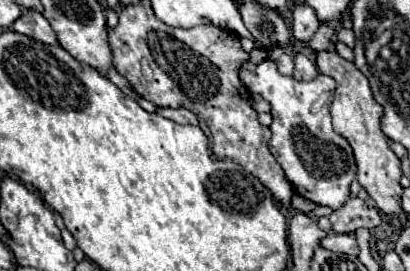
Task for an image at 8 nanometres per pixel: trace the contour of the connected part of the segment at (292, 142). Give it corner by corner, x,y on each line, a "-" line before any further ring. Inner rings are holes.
270,59
262,61
256,67
256,73
242,69
240,79
250,93
262,95
272,105
274,123
270,125
270,151
276,155
276,161
282,165
298,195
314,201
316,205
340,209
350,199
350,183
356,175
356,163
348,141
332,127
328,107
334,95
334,79
318,75
312,81
296,81
294,77
280,75
276,63
-
296,131
302,135
296,137

